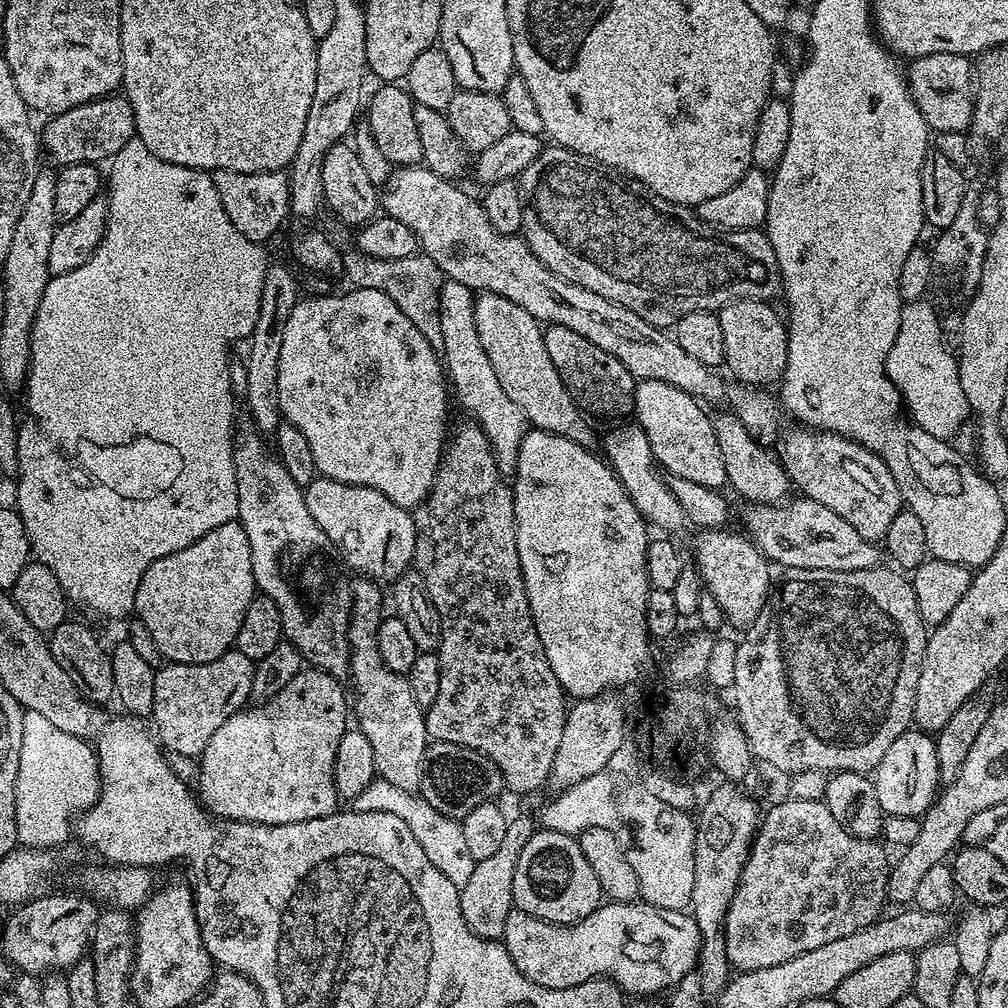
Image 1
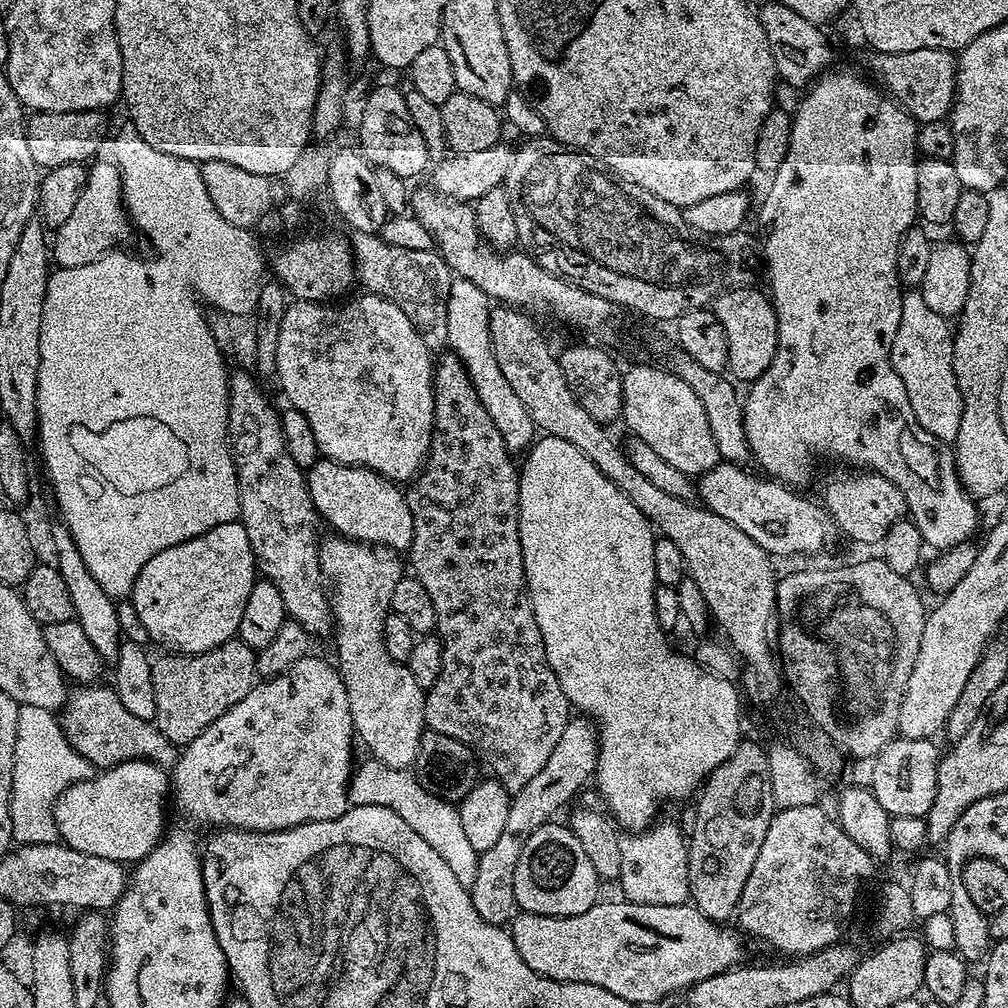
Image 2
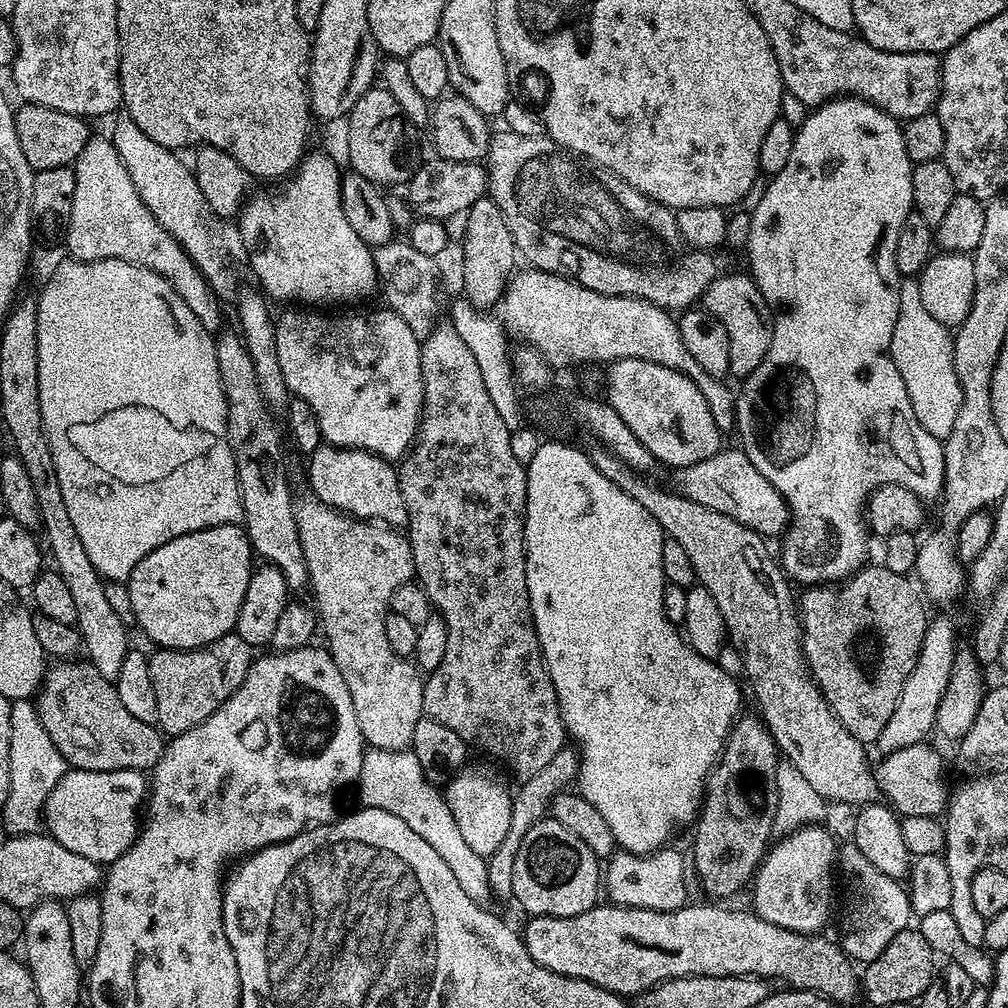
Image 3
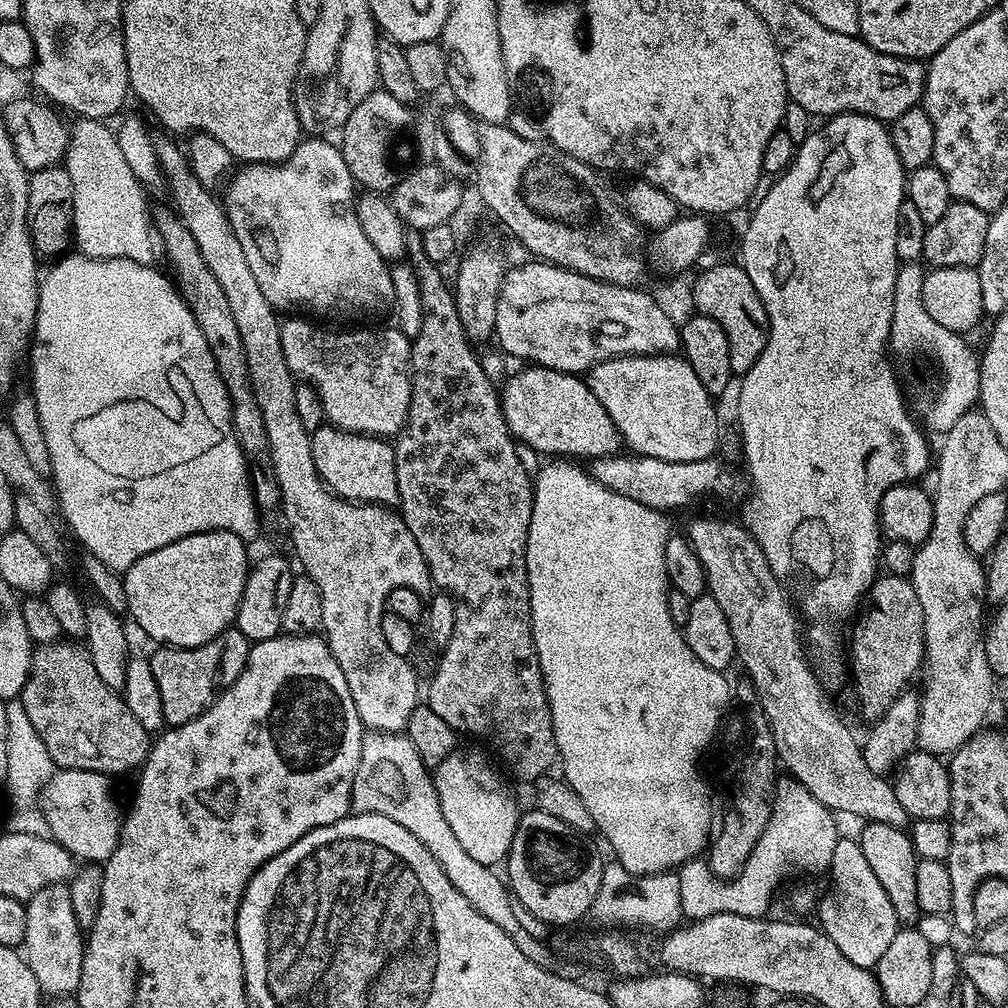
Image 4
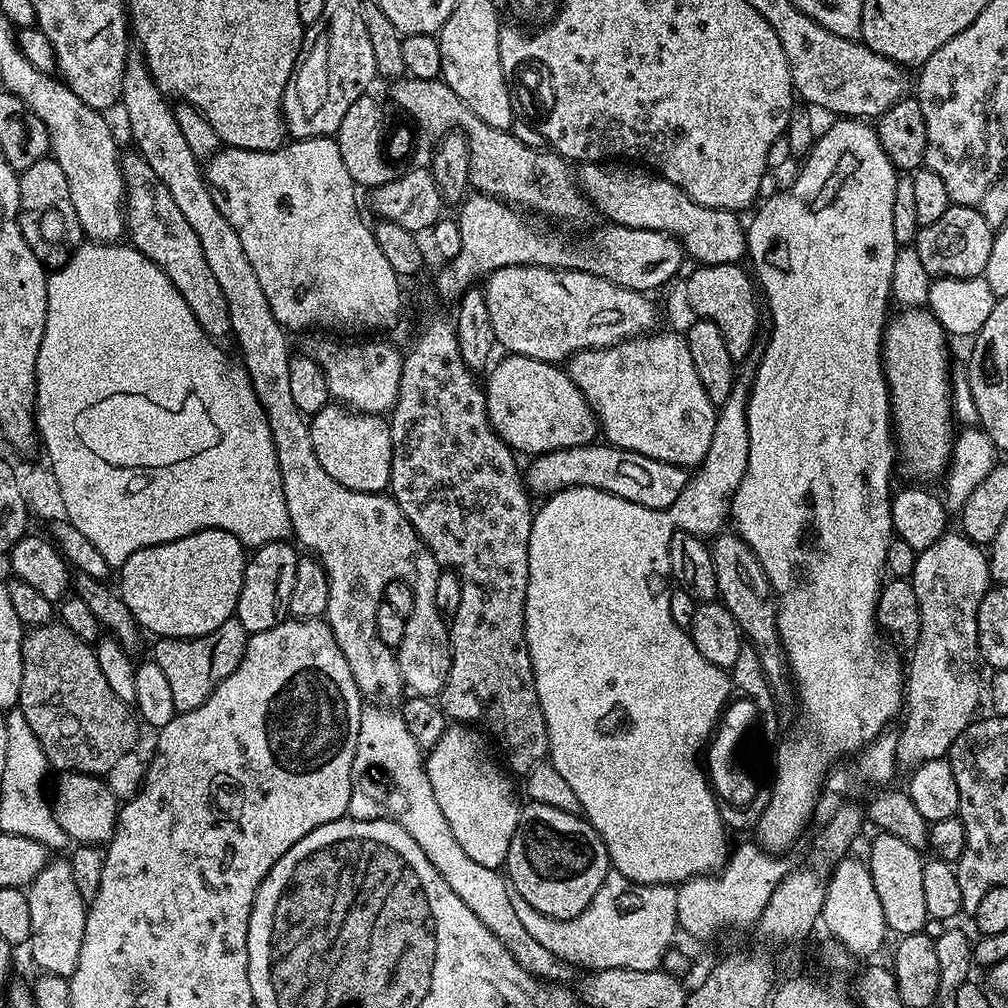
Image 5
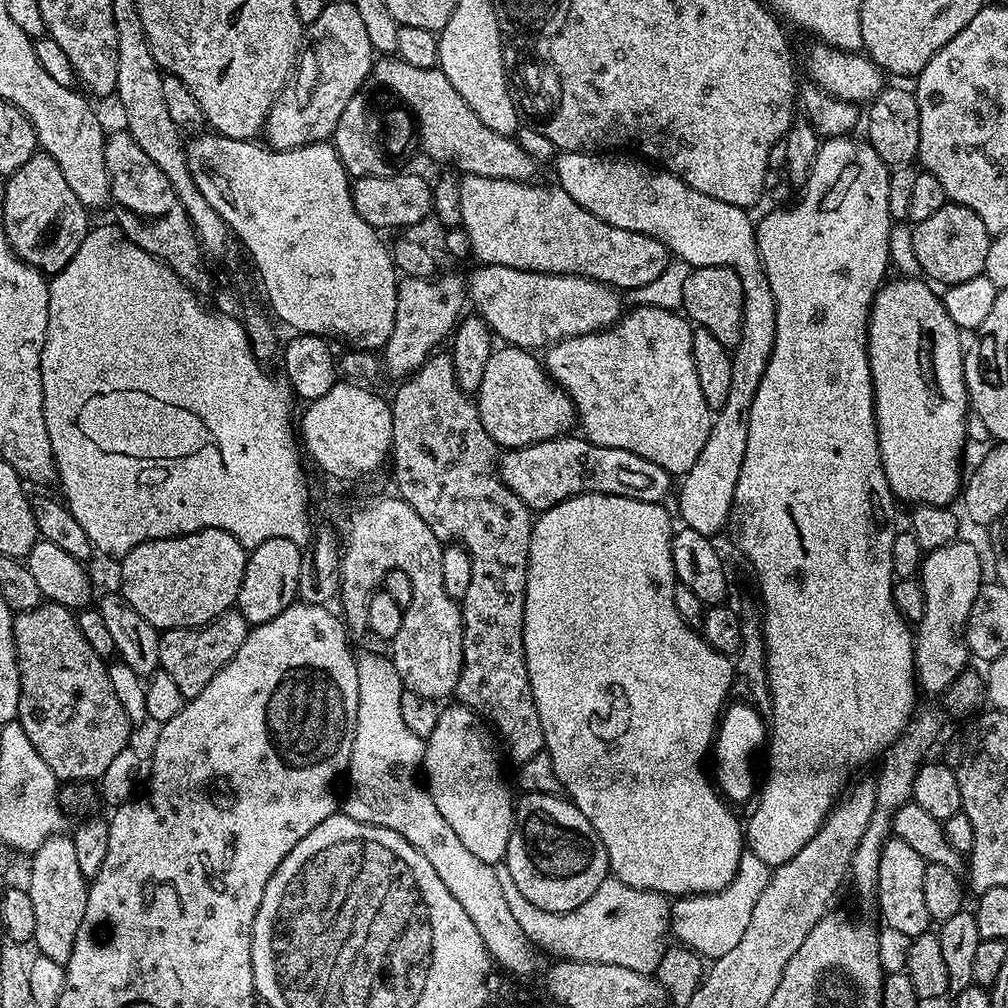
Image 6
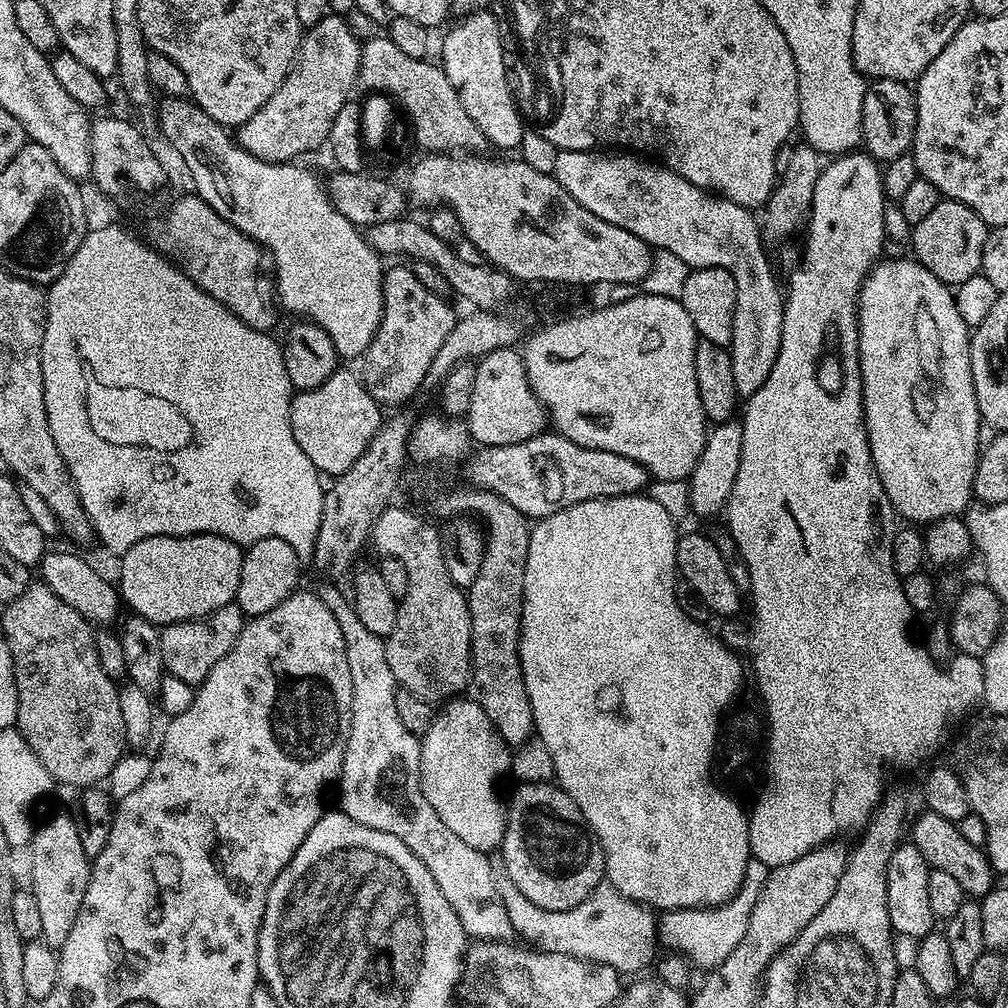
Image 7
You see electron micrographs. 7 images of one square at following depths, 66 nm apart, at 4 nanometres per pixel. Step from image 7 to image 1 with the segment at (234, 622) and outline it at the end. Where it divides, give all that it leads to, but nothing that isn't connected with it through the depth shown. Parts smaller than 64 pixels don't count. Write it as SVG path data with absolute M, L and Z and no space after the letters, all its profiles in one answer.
M229 650L214 662L201 664L165 663L156 669L154 706L150 717L157 741L168 752L199 757L214 730L249 703L254 686L256 665L246 654Z

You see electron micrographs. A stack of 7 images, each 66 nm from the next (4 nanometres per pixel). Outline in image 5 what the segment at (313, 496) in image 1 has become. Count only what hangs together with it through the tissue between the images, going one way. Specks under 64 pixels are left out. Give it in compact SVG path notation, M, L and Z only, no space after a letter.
M330 402L321 412L311 417L310 427L314 454L318 454L318 462L322 462L322 470L334 478L342 486L359 492L383 493L392 482L392 439L390 438L391 423L383 415L371 412L357 412L339 403Z

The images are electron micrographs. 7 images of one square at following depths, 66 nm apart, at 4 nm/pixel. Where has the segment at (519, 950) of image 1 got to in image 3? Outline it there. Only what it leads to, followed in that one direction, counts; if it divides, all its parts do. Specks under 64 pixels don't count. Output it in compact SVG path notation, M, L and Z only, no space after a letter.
M604 902L573 916L531 917L527 921L529 924L522 928L522 939L530 958L534 958L538 966L554 974L588 980L625 998L639 997L640 993L667 980L687 976L759 976L769 982L781 980L784 983L781 985L789 989L816 992L840 1006L858 996L858 972L835 939L827 940L824 934L791 932L766 922L751 910L735 912L732 908L719 908L719 903L708 903L692 902L673 912L654 912Z

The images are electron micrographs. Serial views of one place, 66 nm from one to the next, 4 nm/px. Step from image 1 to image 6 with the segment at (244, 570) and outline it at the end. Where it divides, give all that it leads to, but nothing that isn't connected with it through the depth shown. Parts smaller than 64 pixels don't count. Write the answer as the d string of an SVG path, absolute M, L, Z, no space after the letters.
M207 528L165 540L147 540L119 561L118 591L153 627L201 628L236 603L248 552L226 530Z

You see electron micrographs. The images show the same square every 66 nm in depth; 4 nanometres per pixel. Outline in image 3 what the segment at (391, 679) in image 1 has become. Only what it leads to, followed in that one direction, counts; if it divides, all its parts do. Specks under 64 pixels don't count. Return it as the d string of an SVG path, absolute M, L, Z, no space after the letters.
M315 498L307 499L296 504L296 525L298 526L298 538L302 546L302 554L306 558L306 566L308 567L308 584L310 589L312 588L313 594L316 595L314 607L318 613L318 624L322 629L322 636L324 632L325 641L323 640L323 643L326 645L328 653L334 658L334 666L338 666L338 674L342 674L342 678L346 682L346 690L350 690L350 702L354 702L354 714L358 718L358 726L364 736L365 745L381 748L382 750L390 750L391 752L405 751L414 738L414 726L418 726L420 717L424 715L422 694L424 693L425 677L409 657L394 654L394 649L390 647L390 641L386 638L384 620L388 617L394 590L398 590L398 586L409 583L413 579L412 547L408 544L407 535L400 533L399 536L396 533L399 531L395 527L385 526L379 522L357 520L355 516L350 516L347 512L340 512L336 508L326 506L321 500Z

